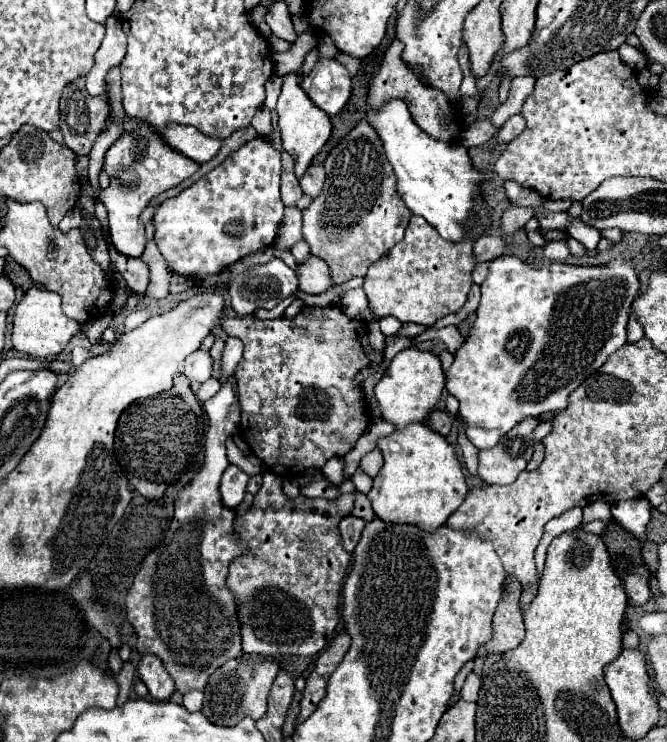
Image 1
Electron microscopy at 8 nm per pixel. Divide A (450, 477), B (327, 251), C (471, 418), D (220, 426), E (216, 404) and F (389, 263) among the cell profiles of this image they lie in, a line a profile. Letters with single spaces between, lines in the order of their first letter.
A
B
C
D E
F

